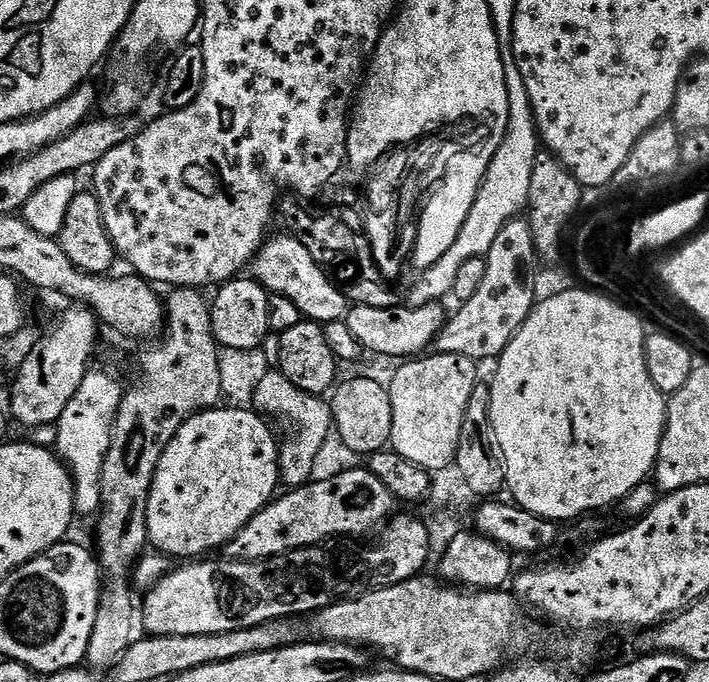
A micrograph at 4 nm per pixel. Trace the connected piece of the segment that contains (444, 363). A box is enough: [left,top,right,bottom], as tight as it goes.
[390,354,477,470]

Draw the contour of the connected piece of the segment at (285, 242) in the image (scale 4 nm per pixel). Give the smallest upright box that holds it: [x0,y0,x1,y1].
[250,234,350,326]

